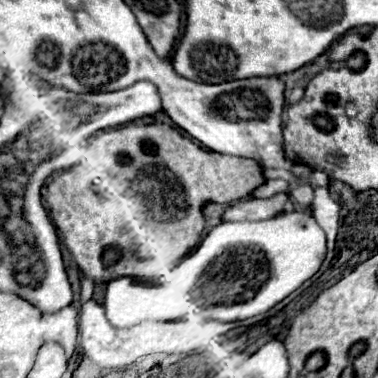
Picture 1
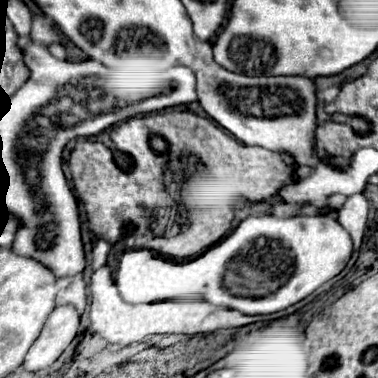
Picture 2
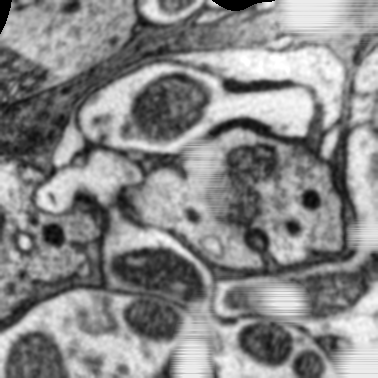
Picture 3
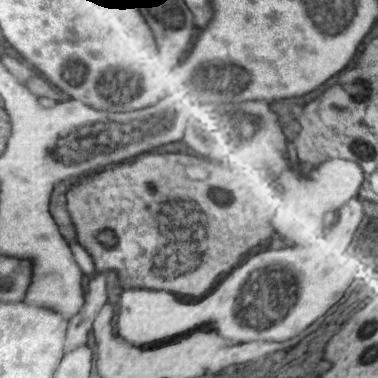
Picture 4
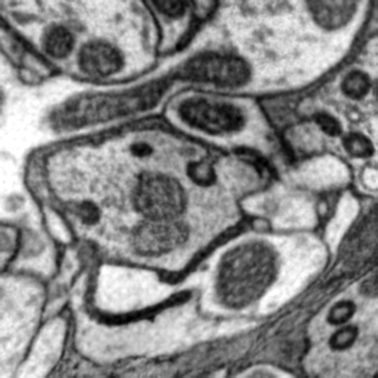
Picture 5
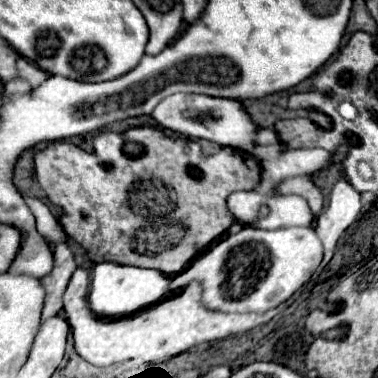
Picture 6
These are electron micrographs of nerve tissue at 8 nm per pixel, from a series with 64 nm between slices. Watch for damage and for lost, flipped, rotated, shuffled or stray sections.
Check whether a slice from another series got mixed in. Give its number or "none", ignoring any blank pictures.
none

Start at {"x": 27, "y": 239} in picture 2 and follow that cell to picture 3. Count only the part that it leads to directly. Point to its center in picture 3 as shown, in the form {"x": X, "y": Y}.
{"x": 343, "y": 299}

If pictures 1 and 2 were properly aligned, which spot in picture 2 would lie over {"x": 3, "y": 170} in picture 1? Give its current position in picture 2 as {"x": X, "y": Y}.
{"x": 29, "y": 135}

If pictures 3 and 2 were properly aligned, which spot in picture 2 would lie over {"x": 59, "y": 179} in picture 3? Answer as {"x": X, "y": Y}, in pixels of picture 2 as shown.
{"x": 360, "y": 181}

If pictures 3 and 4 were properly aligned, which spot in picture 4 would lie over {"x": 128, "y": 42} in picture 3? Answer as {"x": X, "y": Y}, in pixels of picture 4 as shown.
{"x": 318, "y": 354}

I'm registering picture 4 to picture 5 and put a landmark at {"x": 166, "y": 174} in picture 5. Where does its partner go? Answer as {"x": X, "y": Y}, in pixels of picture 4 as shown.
{"x": 185, "y": 197}

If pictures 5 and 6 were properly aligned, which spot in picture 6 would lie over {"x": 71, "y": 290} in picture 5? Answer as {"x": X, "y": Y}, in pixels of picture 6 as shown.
{"x": 69, "y": 293}

